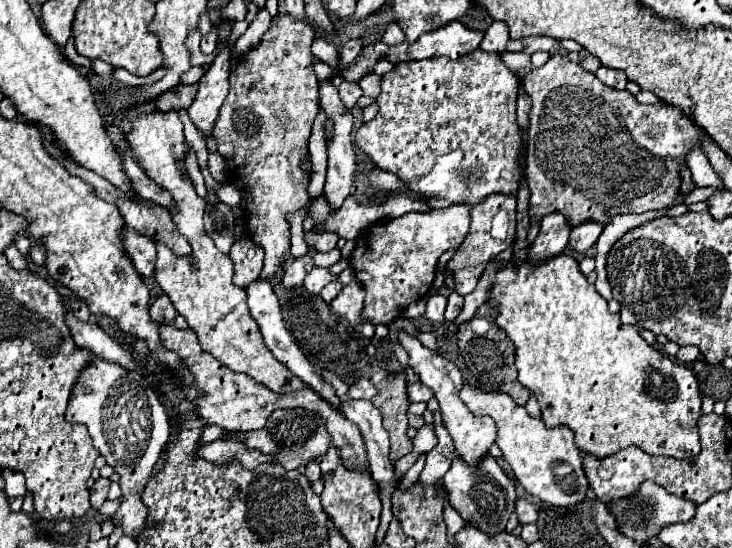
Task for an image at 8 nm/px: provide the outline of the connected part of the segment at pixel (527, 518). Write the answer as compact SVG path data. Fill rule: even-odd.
M518 499L518 501L516 501L516 515L518 515L518 521L520 521L522 525L534 523L534 521L538 519L538 509L536 509L536 505L532 505L530 501Z

